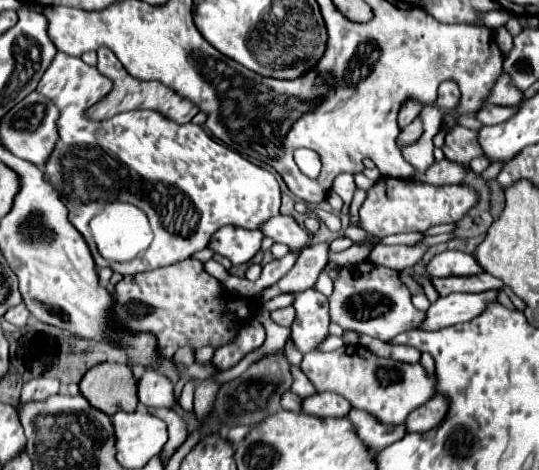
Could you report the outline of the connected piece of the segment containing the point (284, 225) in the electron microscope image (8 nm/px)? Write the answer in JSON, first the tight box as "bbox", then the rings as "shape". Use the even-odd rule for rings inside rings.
{"bbox":[263,216,309,252],"shape":[[[275,216],[263,226],[263,234],[271,236],[275,242],[283,242],[291,248],[291,252],[301,252],[303,246],[309,242],[305,228],[297,226],[291,216]]]}

